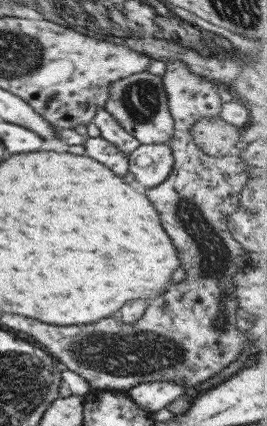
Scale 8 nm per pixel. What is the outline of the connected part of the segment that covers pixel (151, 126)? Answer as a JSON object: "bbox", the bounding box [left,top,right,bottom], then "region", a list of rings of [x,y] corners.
{"bbox":[104,71,174,144],"region":[[[149,71],[132,74],[117,79],[108,88],[108,97],[104,109],[130,132],[140,144],[168,143],[173,136],[174,120],[168,109],[168,96],[162,77]]]}

